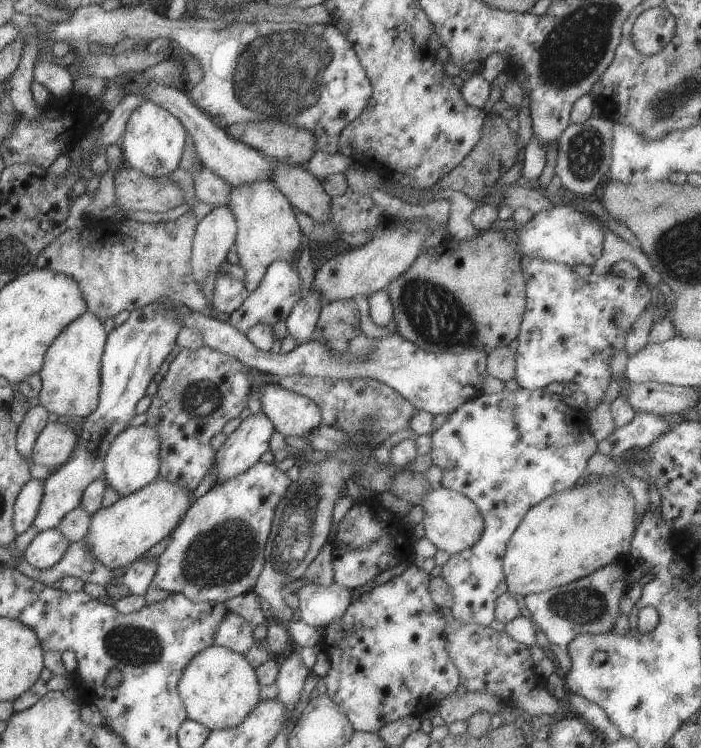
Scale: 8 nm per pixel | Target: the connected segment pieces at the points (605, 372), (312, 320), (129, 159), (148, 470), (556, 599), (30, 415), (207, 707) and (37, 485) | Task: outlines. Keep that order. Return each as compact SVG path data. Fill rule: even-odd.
M521 256L520 270L524 279L526 304L522 315L522 322L519 328L518 340L519 346L514 353L514 379L517 386L521 389L536 390L545 389L552 382L560 382L564 388L567 388L571 393L581 392L586 397L587 409L595 409L601 402L605 395L607 386L611 382L611 372L609 367L609 360L616 349L624 348L624 341L628 329L634 324L636 319L644 312L650 303L650 296L648 295L648 286L643 278L638 277L633 280L615 275L614 273L607 273L599 276L591 274L587 278L580 278L571 267L565 264L560 264L552 261L540 260L534 257Z
M311 288L293 307L291 313L284 319L286 330L297 345L310 341L315 329L322 301Z
M145 100L131 112L119 141L125 165L149 177L167 177L178 168L187 136L179 120L152 101Z
M143 424L137 428L125 428L111 442L109 450L106 451L104 459L103 475L104 482L119 497L128 496L141 488L144 488L149 482L158 478L160 443L157 432L150 424Z
M623 556L574 582L541 593L532 593L524 598L531 618L547 637L549 655L553 658L560 677L569 673L571 662L566 647L574 637L583 633L606 634L614 629L614 623L621 614L619 600L626 596L631 586L626 580L630 570L630 558Z
M39 404L27 410L22 424L18 427L16 433L16 450L20 456L31 460L30 456L33 451L33 444L41 433L41 430L48 424L48 416L49 412Z
M212 645L189 660L176 690L185 708L186 719L205 726L211 732L238 726L258 704L260 688L254 669L243 655Z
M30 479L16 497L12 517L16 536L25 532L33 523L43 495L43 484L43 480Z

